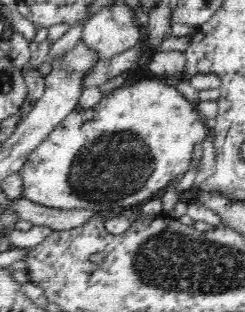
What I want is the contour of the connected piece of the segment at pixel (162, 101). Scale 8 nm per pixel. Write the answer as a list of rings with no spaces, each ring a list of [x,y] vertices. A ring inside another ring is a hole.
[[[151,79],[129,80],[125,87],[105,94],[93,108],[76,108],[29,154],[18,171],[23,181],[22,196],[49,208],[93,210],[97,214],[117,214],[125,208],[135,208],[162,194],[171,182],[182,178],[191,168],[193,148],[208,134],[205,119],[198,108],[176,90],[173,81],[160,84]]]

